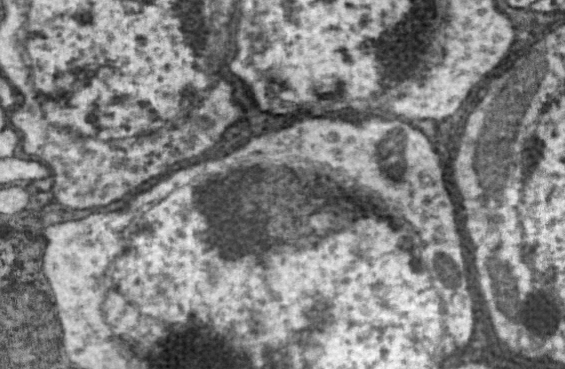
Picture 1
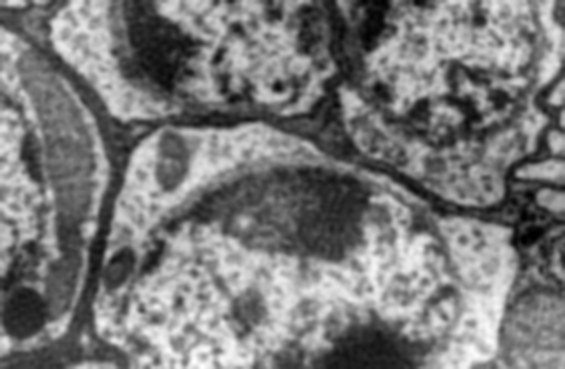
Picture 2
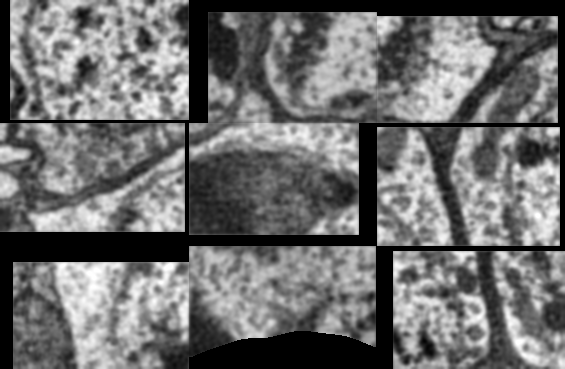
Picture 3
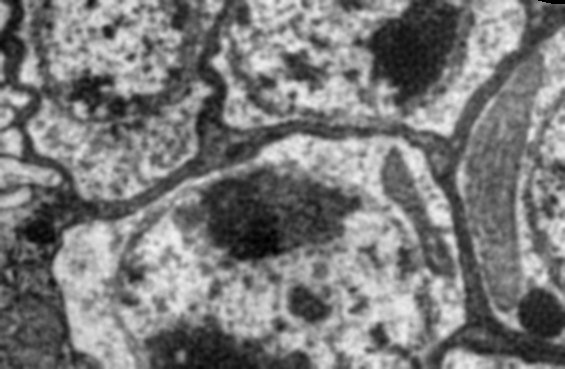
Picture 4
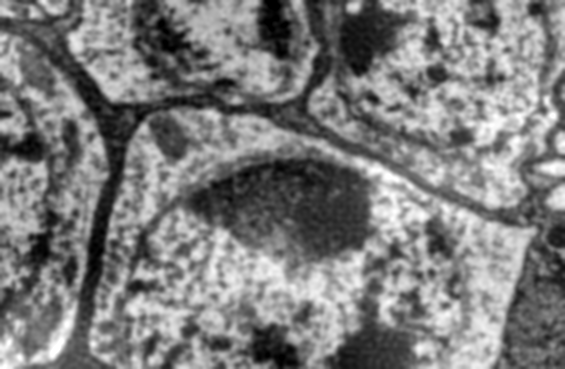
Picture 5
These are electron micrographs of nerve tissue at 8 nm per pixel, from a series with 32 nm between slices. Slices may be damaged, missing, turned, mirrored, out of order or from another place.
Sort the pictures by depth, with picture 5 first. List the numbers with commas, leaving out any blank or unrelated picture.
5, 3, 1, 2, 4

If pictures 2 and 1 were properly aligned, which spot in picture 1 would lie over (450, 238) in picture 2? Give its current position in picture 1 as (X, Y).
(114, 238)

